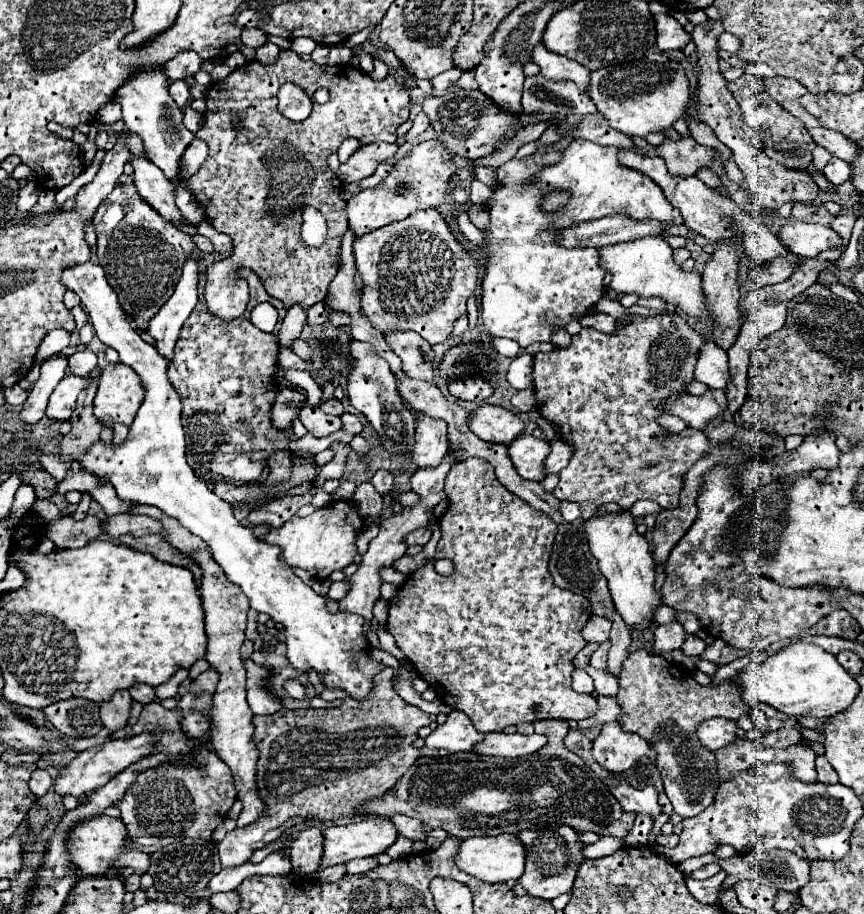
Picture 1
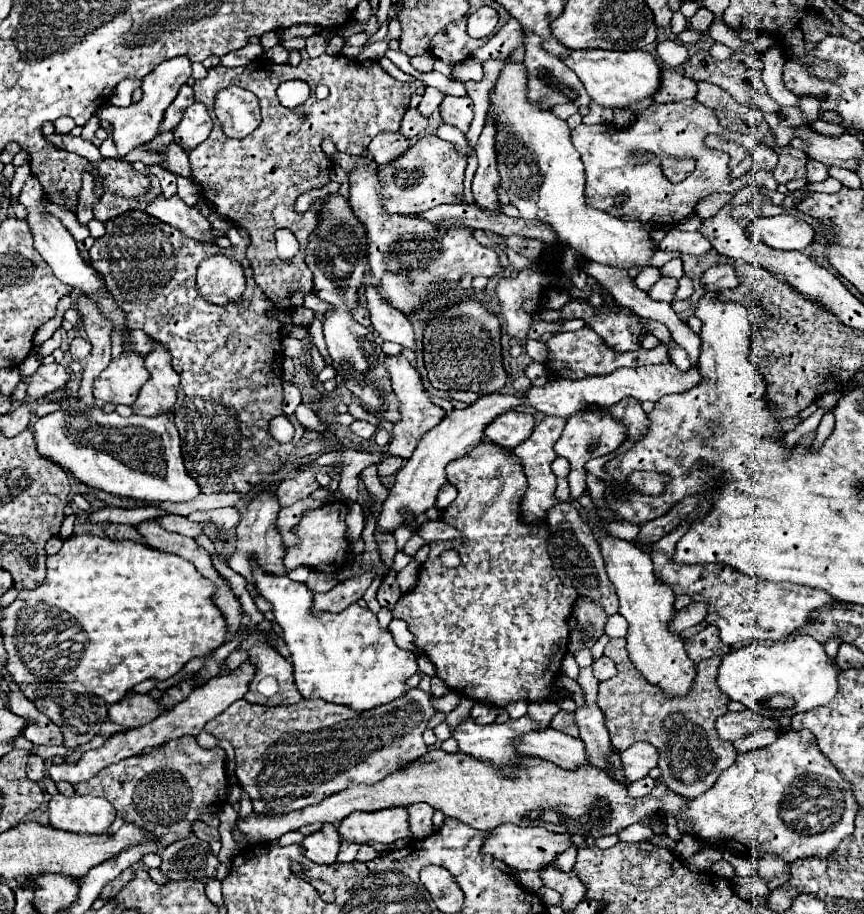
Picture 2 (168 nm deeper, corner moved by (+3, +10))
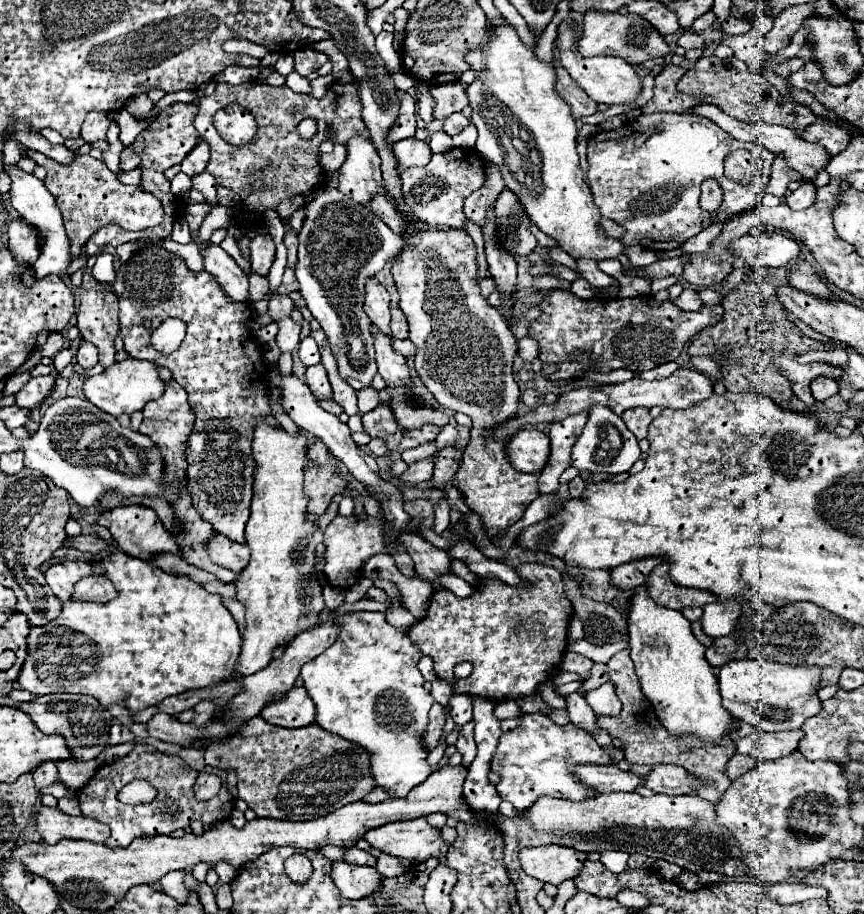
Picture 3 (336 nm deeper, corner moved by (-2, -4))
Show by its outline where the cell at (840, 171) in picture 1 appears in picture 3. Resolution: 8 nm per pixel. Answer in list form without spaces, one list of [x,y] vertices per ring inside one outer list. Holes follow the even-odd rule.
[[[804,181],[796,191],[792,191],[788,197],[786,197],[786,205],[794,211],[802,211],[806,207],[810,207],[816,199],[816,185],[812,181]]]

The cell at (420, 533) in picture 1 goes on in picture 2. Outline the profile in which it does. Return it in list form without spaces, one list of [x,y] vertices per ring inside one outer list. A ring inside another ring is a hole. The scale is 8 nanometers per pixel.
[[[427,521],[421,525],[421,529],[417,531],[419,537],[427,539],[427,541],[451,541],[451,539],[463,539],[463,535],[453,529],[451,525],[443,523],[443,521]]]

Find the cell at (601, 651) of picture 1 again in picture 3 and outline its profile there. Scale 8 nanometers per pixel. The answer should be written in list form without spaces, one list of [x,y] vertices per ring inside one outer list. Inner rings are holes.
[[[610,681],[594,691],[588,691],[584,697],[596,715],[618,715],[622,709],[622,703],[616,695],[616,687],[612,687]]]

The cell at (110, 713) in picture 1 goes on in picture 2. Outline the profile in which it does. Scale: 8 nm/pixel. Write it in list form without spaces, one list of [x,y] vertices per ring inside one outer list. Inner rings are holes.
[[[129,693],[123,701],[109,707],[109,719],[125,729],[135,729],[147,725],[149,721],[157,719],[165,711],[167,709],[163,709],[159,701],[155,701],[153,697]]]

